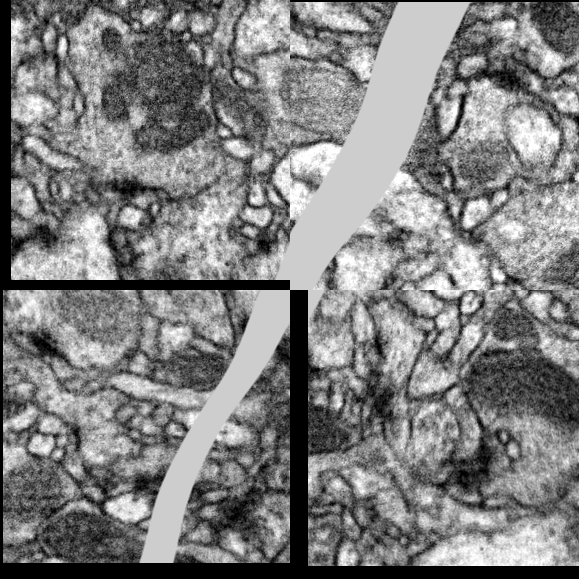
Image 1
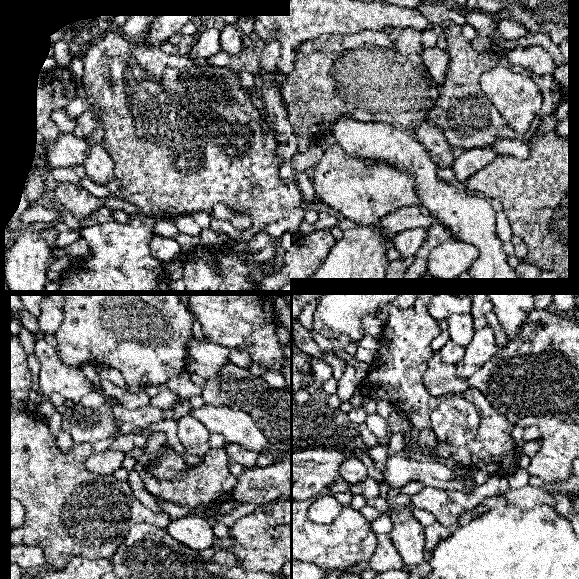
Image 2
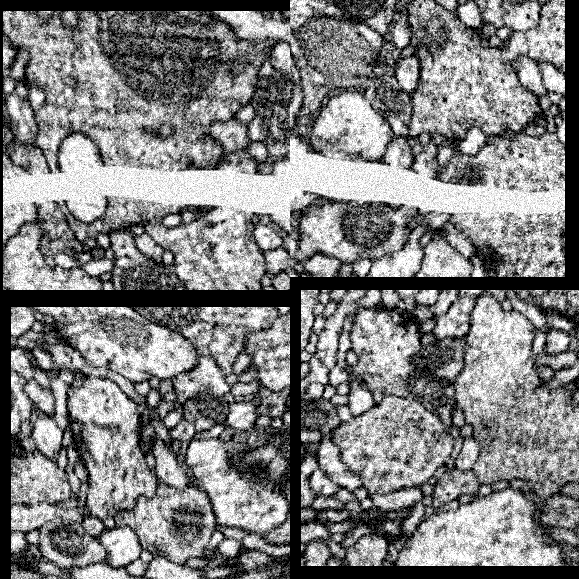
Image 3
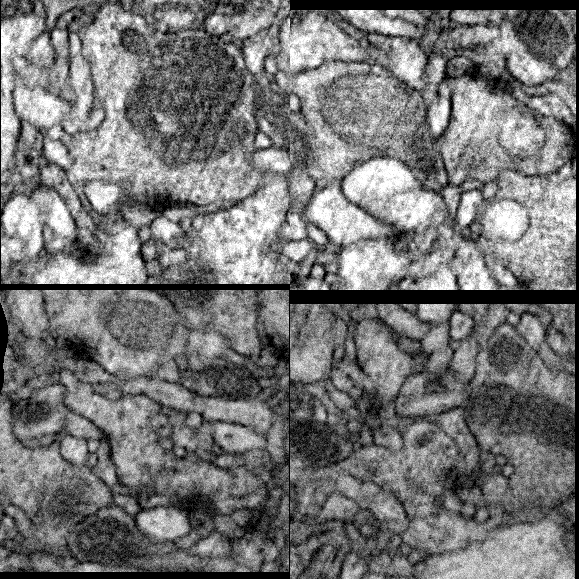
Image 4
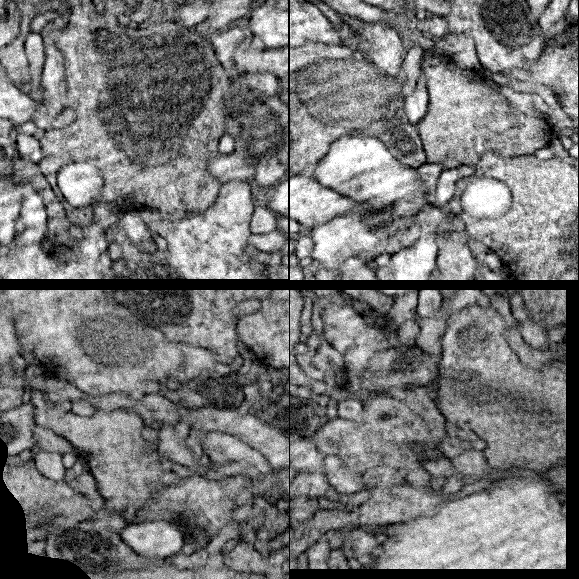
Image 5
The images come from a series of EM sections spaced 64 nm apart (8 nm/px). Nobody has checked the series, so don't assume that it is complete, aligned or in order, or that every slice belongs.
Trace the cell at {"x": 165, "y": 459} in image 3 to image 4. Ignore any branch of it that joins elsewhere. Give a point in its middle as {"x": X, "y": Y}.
{"x": 182, "y": 436}

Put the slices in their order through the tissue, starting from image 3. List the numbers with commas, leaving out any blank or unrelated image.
3, 5, 4, 1, 2

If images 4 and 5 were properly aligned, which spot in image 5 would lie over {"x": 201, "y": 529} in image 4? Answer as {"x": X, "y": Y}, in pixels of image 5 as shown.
{"x": 194, "y": 544}

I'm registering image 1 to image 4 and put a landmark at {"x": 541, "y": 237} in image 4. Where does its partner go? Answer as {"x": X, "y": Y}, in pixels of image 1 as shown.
{"x": 542, "y": 244}

